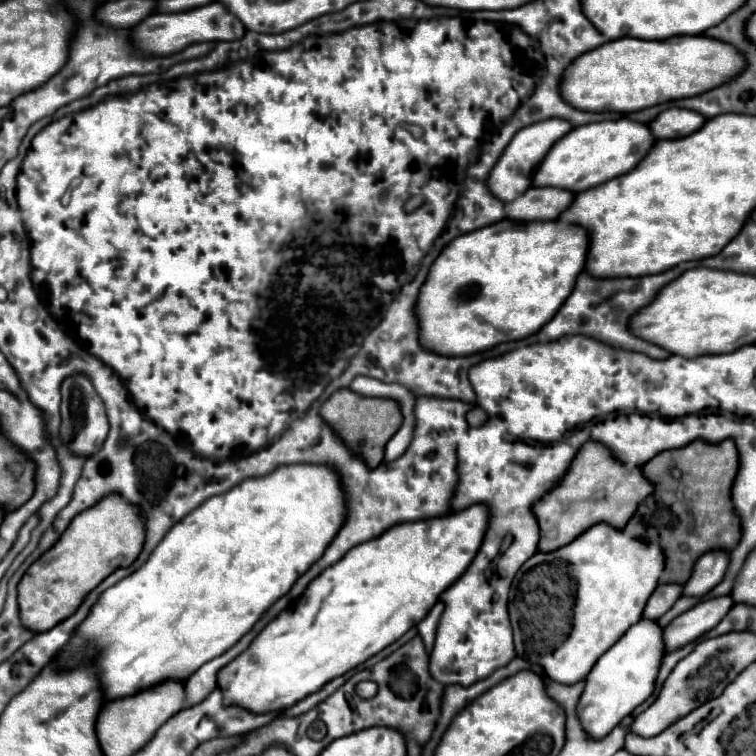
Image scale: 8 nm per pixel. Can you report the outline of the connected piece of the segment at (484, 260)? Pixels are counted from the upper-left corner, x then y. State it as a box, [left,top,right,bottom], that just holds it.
[414,221,586,357]

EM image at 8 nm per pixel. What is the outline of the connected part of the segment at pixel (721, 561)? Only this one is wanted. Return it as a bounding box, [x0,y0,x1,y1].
[682,551,728,597]

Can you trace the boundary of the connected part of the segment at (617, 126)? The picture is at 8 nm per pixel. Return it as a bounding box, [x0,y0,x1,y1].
[532,119,654,193]

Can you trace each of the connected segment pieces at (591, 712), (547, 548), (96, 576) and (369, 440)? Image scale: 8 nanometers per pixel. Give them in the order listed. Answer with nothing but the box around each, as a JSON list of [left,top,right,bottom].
[[578,619,662,739],[532,443,650,553],[16,497,142,633],[320,389,402,469]]

